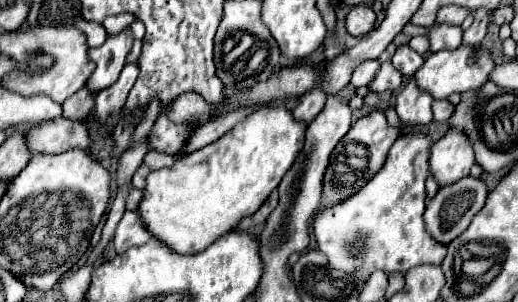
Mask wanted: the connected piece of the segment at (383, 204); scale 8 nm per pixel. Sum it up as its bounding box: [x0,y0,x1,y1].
[313,133,447,281]

